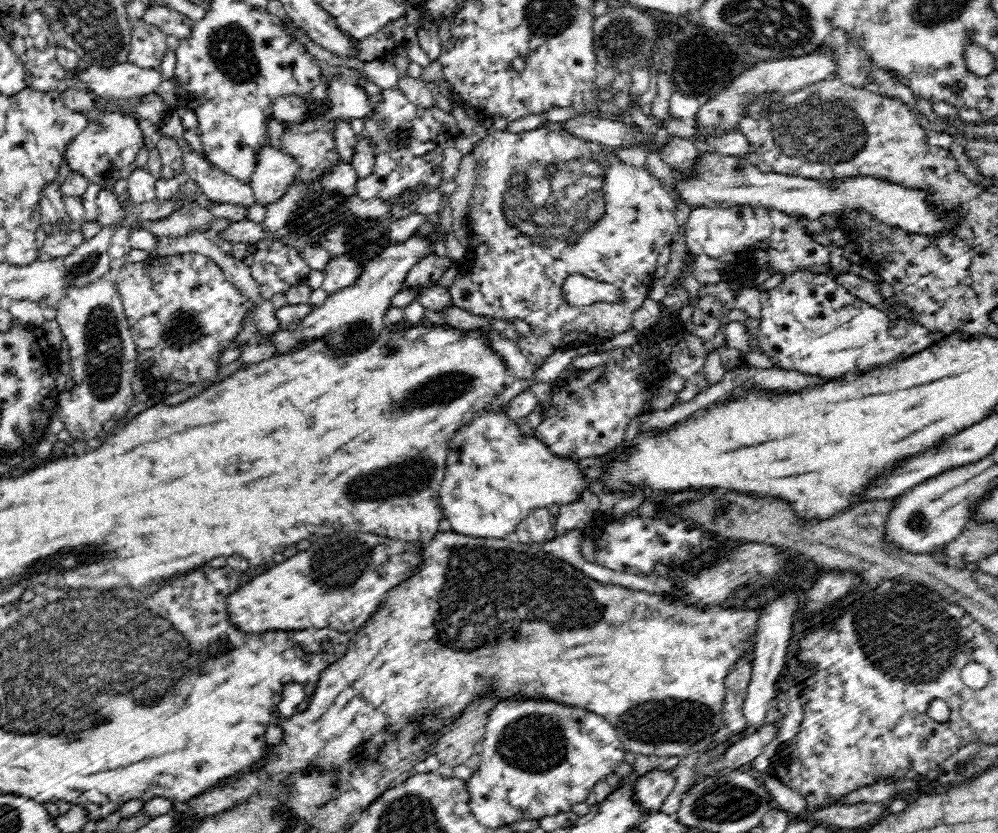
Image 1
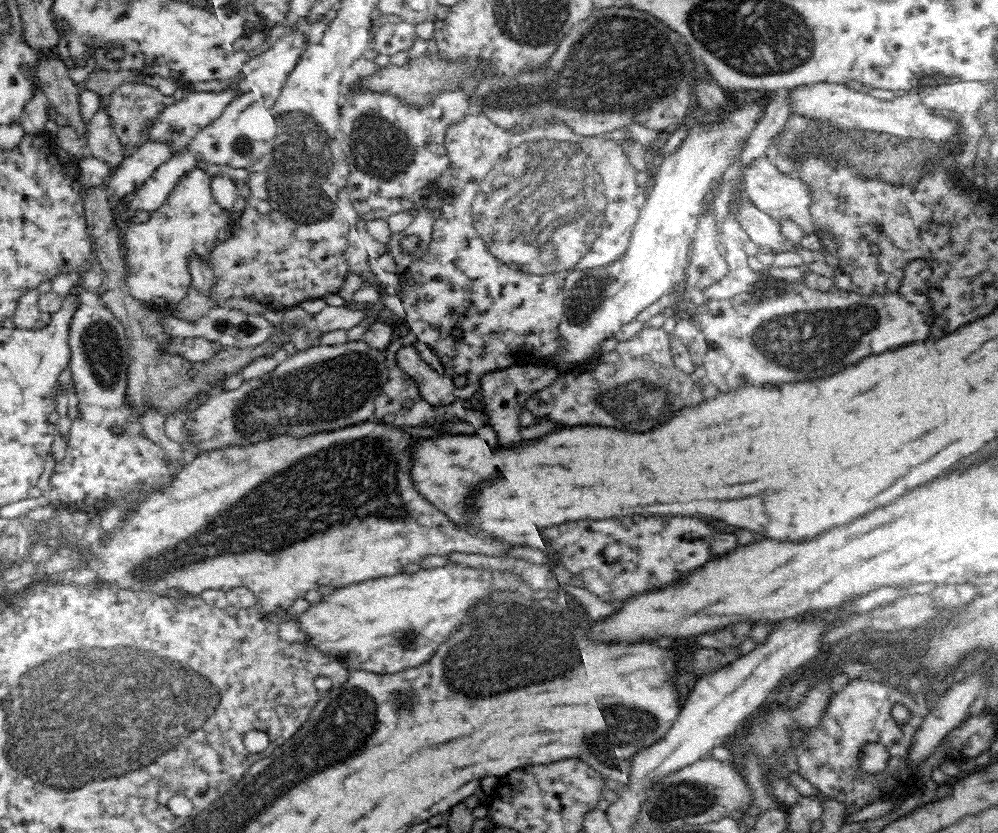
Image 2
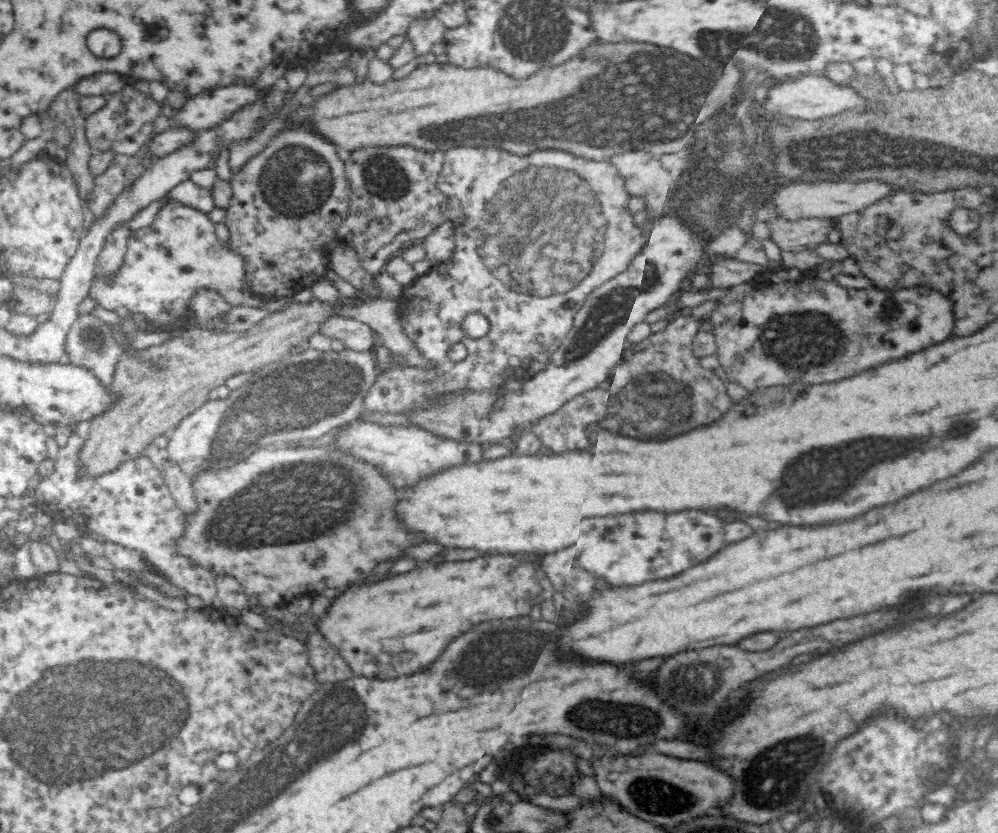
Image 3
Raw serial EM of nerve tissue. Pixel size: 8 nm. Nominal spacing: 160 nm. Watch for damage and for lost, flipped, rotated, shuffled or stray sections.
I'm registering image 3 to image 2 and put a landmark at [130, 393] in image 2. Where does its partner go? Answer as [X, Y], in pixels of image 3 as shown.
[119, 394]

